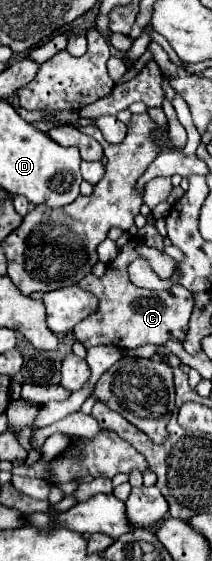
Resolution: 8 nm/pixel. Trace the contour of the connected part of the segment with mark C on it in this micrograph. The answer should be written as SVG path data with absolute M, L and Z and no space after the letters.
M132 237L120 249L118 257L112 263L108 263L108 269L102 277L88 273L78 285L98 299L98 309L96 313L88 315L84 321L80 321L74 327L74 335L86 349L94 345L116 345L116 347L136 349L146 343L164 345L170 337L184 339L188 331L188 319L194 309L192 293L184 287L170 287L166 291L150 291L150 289L140 289L132 285L126 269L130 261L136 257L146 257L156 273L158 273L158 265L174 265L174 259L164 257L164 253L160 253L154 247L148 247L140 237Z

